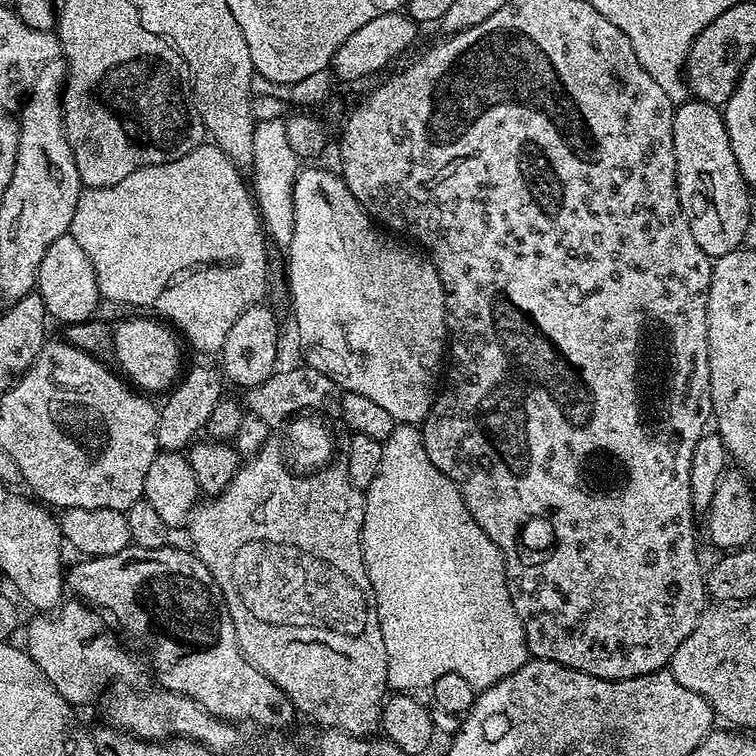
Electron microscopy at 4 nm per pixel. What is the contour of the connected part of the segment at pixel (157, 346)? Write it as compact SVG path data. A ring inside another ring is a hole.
M159 319L156 320L124 320L120 325L118 323L115 325L112 334L116 351L115 363L120 364L121 368L119 371L125 377L128 375L127 379L137 389L148 394L160 391L163 393L165 390L171 389L177 383L182 372L180 348L176 345L177 333L171 327L161 323ZM163 326L169 329L163 328Z

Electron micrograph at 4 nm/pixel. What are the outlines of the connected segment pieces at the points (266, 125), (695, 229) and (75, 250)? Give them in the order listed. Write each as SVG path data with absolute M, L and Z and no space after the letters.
M258 120L254 130L254 162L250 173L250 190L256 202L256 211L260 214L260 223L269 241L277 240L280 246L287 246L294 238L294 182L299 174L302 162L290 150L290 142L286 142L286 126L284 120Z
M688 98L681 108L679 105L673 111L672 129L674 130L676 189L684 217L690 226L690 234L694 234L694 242L702 246L707 256L715 258L730 254L745 243L744 235L748 232L748 211L751 210L752 204L748 201L750 185L742 178L742 170L738 170L738 158L734 158L734 150L730 146L730 134L726 130L723 111L715 104Z
M71 234L50 242L50 250L46 250L46 258L42 258L42 266L38 270L36 288L49 317L53 321L56 319L60 326L93 319L97 315L96 307L102 304L94 266L90 258L86 258L86 250L74 242Z

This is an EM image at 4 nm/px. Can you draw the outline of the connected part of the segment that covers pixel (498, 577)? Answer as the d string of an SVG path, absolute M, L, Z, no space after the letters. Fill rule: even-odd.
M397 424L390 438L382 441L382 463L374 482L364 492L364 521L362 522L362 550L364 551L364 565L370 578L370 586L376 595L376 609L378 610L378 626L382 630L382 642L386 642L386 666L388 667L388 686L400 694L416 694L419 688L431 689L442 674L459 674L470 682L470 686L483 690L494 686L502 678L514 674L514 670L522 667L530 658L526 634L522 630L522 622L518 618L518 610L514 610L514 602L510 598L508 579L504 573L504 556L498 546L474 522L470 510L464 501L464 495L458 490L434 462L430 462L430 454L426 454L424 433L414 424Z

